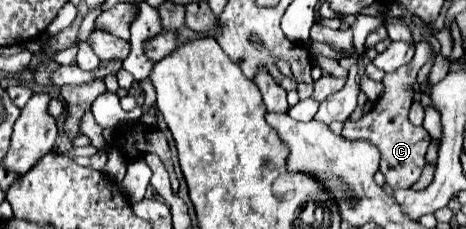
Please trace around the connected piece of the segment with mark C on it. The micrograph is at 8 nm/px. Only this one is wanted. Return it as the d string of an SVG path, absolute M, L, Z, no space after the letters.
M424 41L418 43L414 59L408 65L402 65L398 71L388 73L383 78L384 95L378 99L378 103L372 107L372 111L362 115L358 121L346 121L344 131L342 131L342 135L350 141L364 139L378 147L380 171L384 173L386 183L392 189L412 187L418 181L418 177L426 165L426 151L430 145L430 135L426 133L424 127L416 127L408 121L408 111L412 105L412 97L414 97L416 75L422 69L422 65L428 61L428 57L430 57L430 47Z

